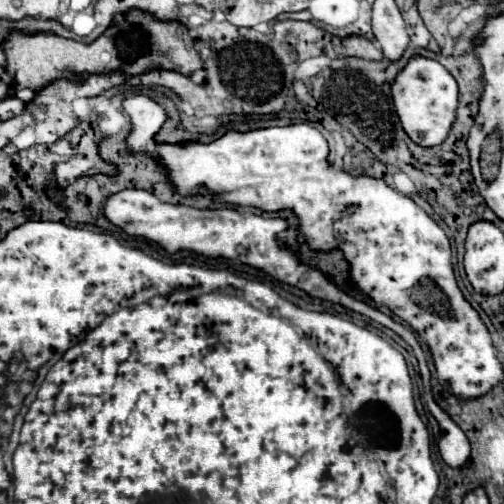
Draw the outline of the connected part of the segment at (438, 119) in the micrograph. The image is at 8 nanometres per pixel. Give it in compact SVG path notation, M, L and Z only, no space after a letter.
M413 55L409 63L399 71L391 85L395 111L401 119L405 133L421 147L433 147L445 141L457 109L457 81L435 59Z

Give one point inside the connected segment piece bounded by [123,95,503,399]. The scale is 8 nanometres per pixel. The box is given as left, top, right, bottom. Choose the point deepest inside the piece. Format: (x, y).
(397, 255)

